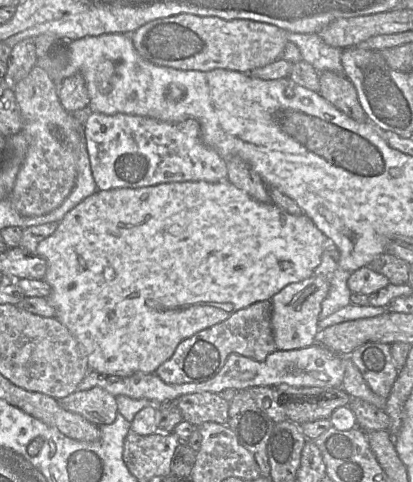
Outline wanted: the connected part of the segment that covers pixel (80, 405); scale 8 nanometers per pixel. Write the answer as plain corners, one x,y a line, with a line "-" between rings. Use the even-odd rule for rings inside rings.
100,387
77,390
57,400
63,409
77,413
96,425
111,424
118,414
116,397

